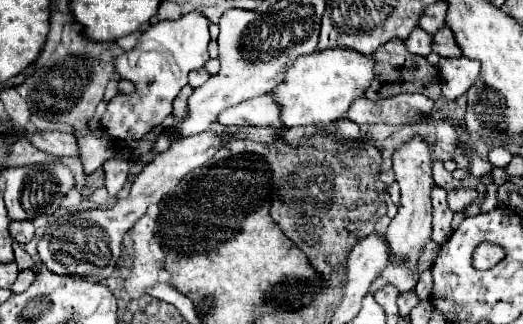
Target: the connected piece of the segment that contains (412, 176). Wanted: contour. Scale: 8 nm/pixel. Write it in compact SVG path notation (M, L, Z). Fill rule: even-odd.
M415 135L407 143L403 143L399 149L395 149L393 173L395 173L395 181L401 187L401 205L399 205L397 215L393 217L393 221L387 227L387 239L395 253L393 265L397 265L397 267L407 265L409 269L415 269L417 257L419 257L421 249L429 243L429 235L431 235L430 194L435 182L431 170L431 149L429 149L427 141L421 139L419 135ZM421 193L427 193L427 195L421 195ZM401 255L409 255L409 261L403 261Z

